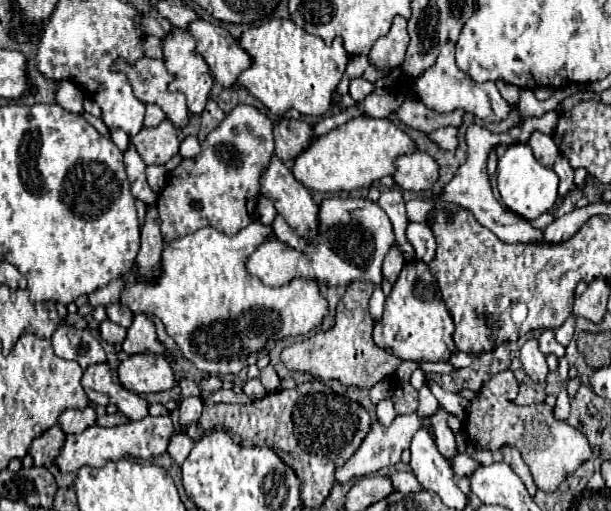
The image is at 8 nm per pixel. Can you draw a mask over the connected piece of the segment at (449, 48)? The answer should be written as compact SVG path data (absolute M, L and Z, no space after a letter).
M444 44L436 64L432 68L428 68L420 78L416 78L414 82L410 82L406 86L408 86L408 92L414 94L414 98L418 98L428 110L436 110L436 112L464 110L464 112L470 112L470 114L482 118L484 122L500 122L512 110L510 104L500 96L494 82L478 84L456 66L454 44Z

